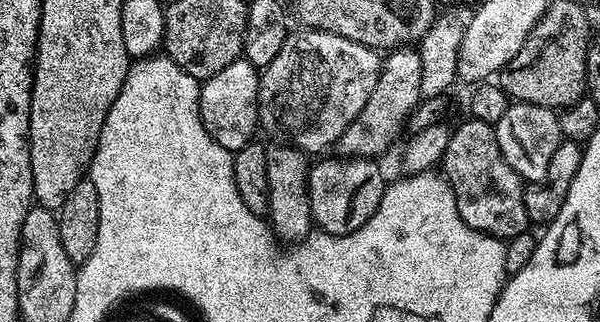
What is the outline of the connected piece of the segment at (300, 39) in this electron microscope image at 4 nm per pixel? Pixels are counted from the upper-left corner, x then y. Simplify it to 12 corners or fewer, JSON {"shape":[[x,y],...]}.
{"shape":[[289,32],[259,74],[258,123],[313,155],[375,90],[381,56]]}

